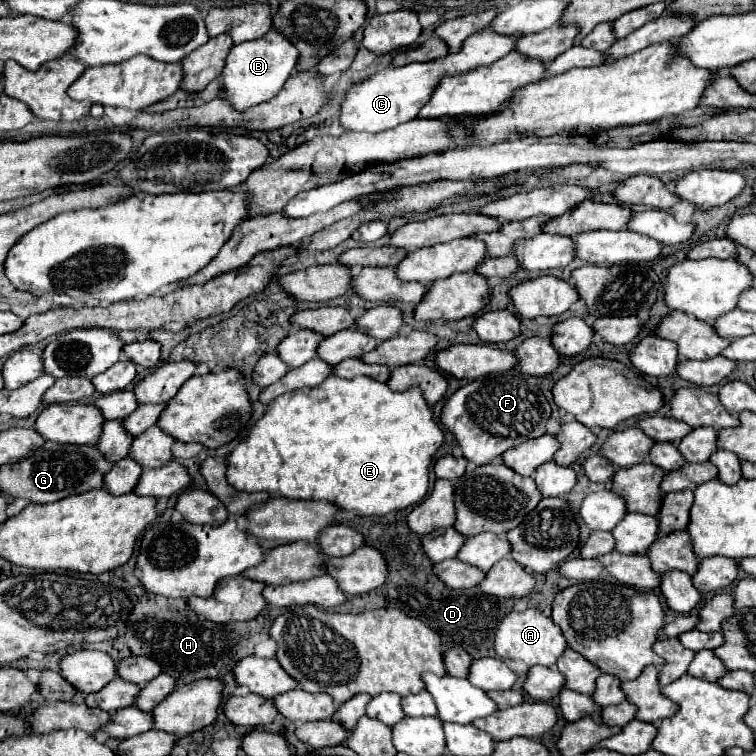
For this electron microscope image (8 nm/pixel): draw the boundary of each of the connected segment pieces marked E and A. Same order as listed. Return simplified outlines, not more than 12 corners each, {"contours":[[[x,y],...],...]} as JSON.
{"contours":[[[329,376],[227,458],[243,492],[381,516],[443,440],[419,388]],[[537,608],[507,614],[495,634],[503,660],[553,668],[567,640]]]}

